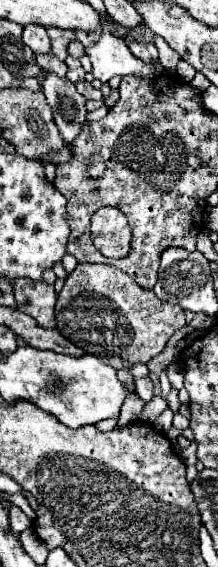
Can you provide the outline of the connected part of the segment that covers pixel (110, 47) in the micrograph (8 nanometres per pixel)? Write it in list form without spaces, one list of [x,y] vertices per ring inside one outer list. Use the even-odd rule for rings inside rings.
[[[111,20],[105,22],[105,26],[101,26],[99,42],[87,46],[85,54],[89,56],[93,64],[93,76],[99,82],[107,82],[113,76],[129,74],[135,74],[139,78],[157,78],[163,72],[159,64],[151,66],[135,58],[127,48],[127,42],[115,34],[115,26]]]

